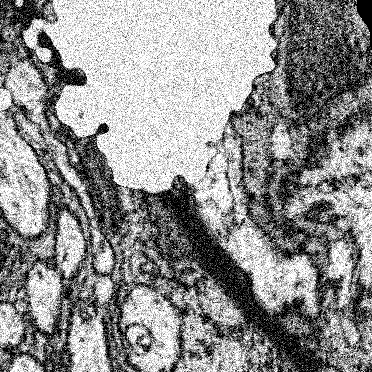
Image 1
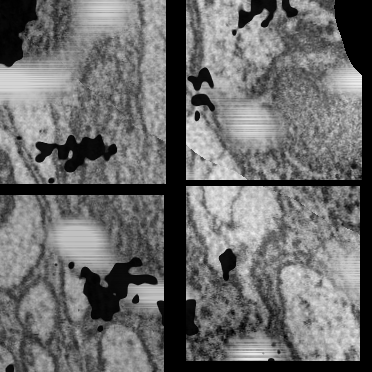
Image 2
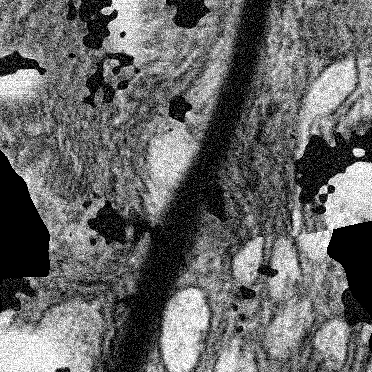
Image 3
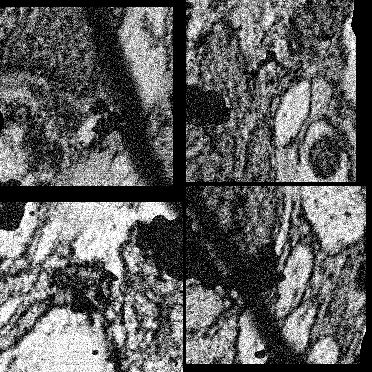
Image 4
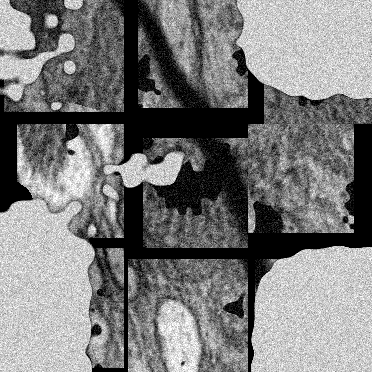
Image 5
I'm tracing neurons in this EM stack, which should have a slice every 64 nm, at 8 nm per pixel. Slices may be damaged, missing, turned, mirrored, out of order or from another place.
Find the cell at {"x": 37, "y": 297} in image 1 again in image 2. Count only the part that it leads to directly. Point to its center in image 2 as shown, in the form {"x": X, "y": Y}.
{"x": 40, "y": 365}

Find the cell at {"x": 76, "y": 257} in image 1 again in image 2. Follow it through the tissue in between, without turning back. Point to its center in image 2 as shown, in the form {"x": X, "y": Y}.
{"x": 37, "y": 315}

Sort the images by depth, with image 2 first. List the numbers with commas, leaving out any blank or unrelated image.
2, 5, 3, 4, 1

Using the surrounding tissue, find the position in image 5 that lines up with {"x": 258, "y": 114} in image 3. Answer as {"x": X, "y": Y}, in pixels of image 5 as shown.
{"x": 85, "y": 94}

